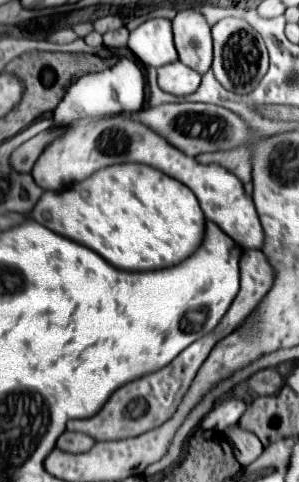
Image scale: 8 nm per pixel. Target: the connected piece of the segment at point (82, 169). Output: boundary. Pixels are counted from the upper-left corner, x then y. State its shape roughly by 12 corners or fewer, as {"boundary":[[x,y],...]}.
{"boundary":[[109,118],[79,120],[31,170],[59,190],[105,166],[147,164],[183,182],[207,220],[263,248],[235,174]]}

